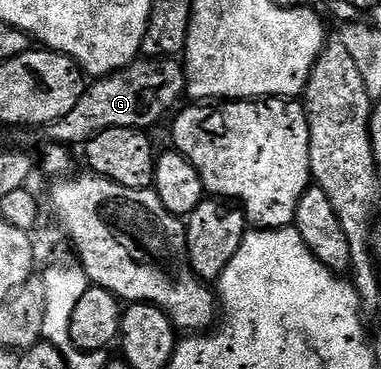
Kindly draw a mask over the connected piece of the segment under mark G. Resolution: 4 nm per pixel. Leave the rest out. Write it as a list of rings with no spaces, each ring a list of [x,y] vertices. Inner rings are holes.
[[[176,58],[136,59],[108,77],[92,80],[84,88],[81,99],[77,99],[77,107],[73,107],[65,119],[57,119],[46,126],[46,140],[68,147],[83,147],[89,139],[113,127],[151,131],[167,112],[170,114],[180,104],[179,100],[184,100],[186,92],[187,73]]]

